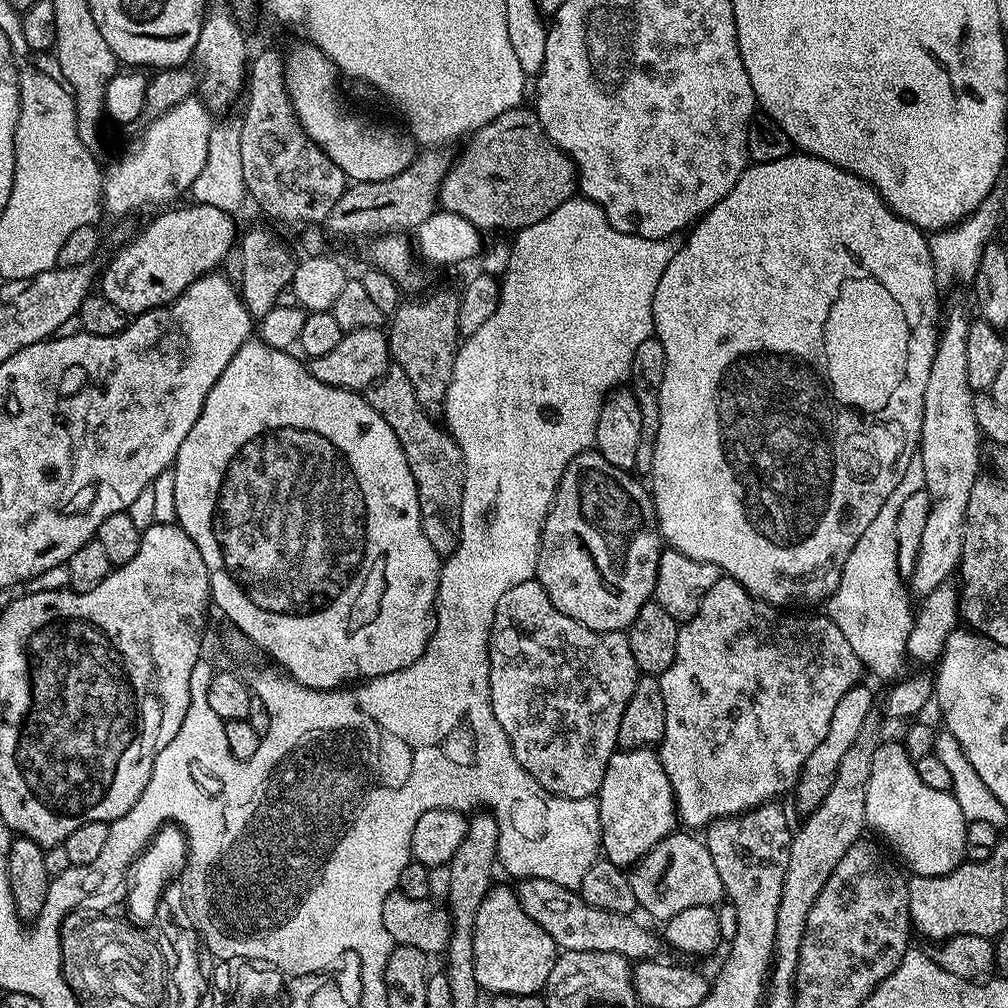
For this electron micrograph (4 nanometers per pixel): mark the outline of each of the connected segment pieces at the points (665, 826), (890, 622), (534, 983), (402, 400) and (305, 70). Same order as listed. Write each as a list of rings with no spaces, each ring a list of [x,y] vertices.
[[[650,748],[617,750],[606,766],[606,778],[598,793],[600,847],[603,859],[628,870],[635,866],[662,838],[677,831],[676,799],[659,755]]]
[[[913,456],[906,474],[894,486],[894,494],[882,502],[882,510],[874,514],[870,526],[862,533],[862,538],[854,542],[854,550],[842,566],[842,578],[832,595],[826,601],[826,615],[846,634],[846,642],[854,649],[854,654],[865,669],[876,676],[899,677],[904,668],[904,660],[909,659],[908,639],[914,619],[914,604],[908,601],[909,593],[902,588],[902,577],[898,570],[896,551],[898,550],[898,510],[910,494],[925,491],[926,470],[922,470],[922,458]]]
[[[493,886],[486,898],[482,898],[482,906],[478,906],[478,914],[474,922],[474,974],[485,993],[501,996],[502,994],[540,994],[548,984],[550,970],[554,970],[554,962],[558,949],[554,938],[522,910],[522,902],[518,902],[515,891],[511,887]]]
[[[392,366],[388,371],[372,385],[366,398],[390,422],[390,430],[398,434],[398,442],[406,454],[406,462],[410,466],[410,474],[414,474],[414,482],[418,490],[418,502],[420,503],[420,521],[422,522],[422,534],[426,534],[430,546],[442,558],[447,558],[458,546],[460,541],[460,515],[462,514],[462,494],[464,493],[464,459],[458,442],[453,438],[447,427],[435,424],[433,417],[418,402],[414,394],[414,386],[410,386],[410,378],[401,368]]]
[[[313,42],[296,45],[290,56],[284,60],[285,85],[292,100],[298,122],[325,151],[330,160],[342,170],[349,181],[382,182],[402,174],[410,162],[418,155],[415,136],[407,131],[387,128],[384,124],[371,124],[364,116],[359,116],[340,97],[341,73],[336,64],[318,45]]]

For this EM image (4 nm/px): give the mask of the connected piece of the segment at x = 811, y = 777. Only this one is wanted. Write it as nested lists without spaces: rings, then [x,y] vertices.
[[[864,682],[854,684],[850,690],[846,690],[846,694],[842,694],[842,702],[834,706],[834,714],[830,718],[830,730],[826,730],[826,738],[822,738],[822,742],[814,748],[814,754],[806,758],[806,766],[800,771],[800,777],[794,789],[796,808],[801,814],[815,812],[822,798],[826,798],[836,777],[838,762],[842,762],[846,750],[854,746],[854,738],[858,738],[858,734],[864,729],[866,718],[873,715],[872,692],[866,684]]]

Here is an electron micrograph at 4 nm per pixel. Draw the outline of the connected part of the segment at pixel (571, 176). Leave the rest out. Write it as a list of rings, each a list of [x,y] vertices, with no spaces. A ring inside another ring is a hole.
[[[514,106],[506,110],[506,114],[498,114],[494,122],[482,126],[477,132],[471,133],[464,153],[453,159],[446,178],[440,187],[439,207],[445,212],[453,212],[465,216],[476,228],[509,228],[512,234],[526,226],[534,226],[534,222],[542,222],[562,202],[573,199],[578,192],[576,166],[569,156],[558,146],[550,142],[544,132],[540,119],[531,107]]]

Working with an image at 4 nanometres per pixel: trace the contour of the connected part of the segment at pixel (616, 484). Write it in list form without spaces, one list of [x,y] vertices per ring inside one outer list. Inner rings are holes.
[[[580,452],[566,466],[552,509],[544,519],[536,579],[559,612],[595,632],[627,630],[638,618],[638,610],[653,599],[656,591],[662,537],[649,489],[639,482],[631,471],[606,462],[600,452]]]

